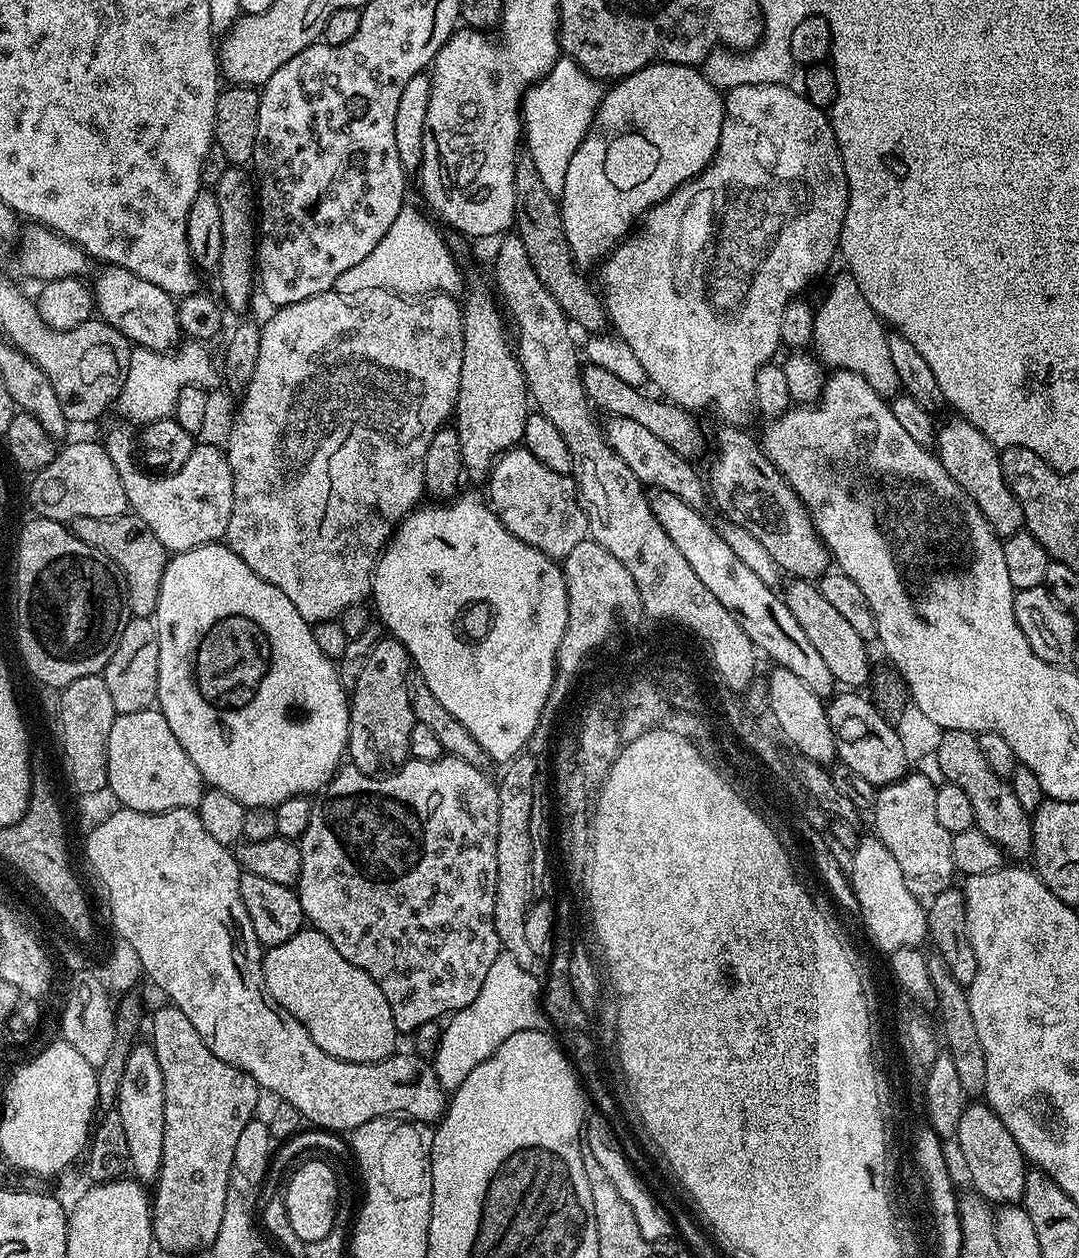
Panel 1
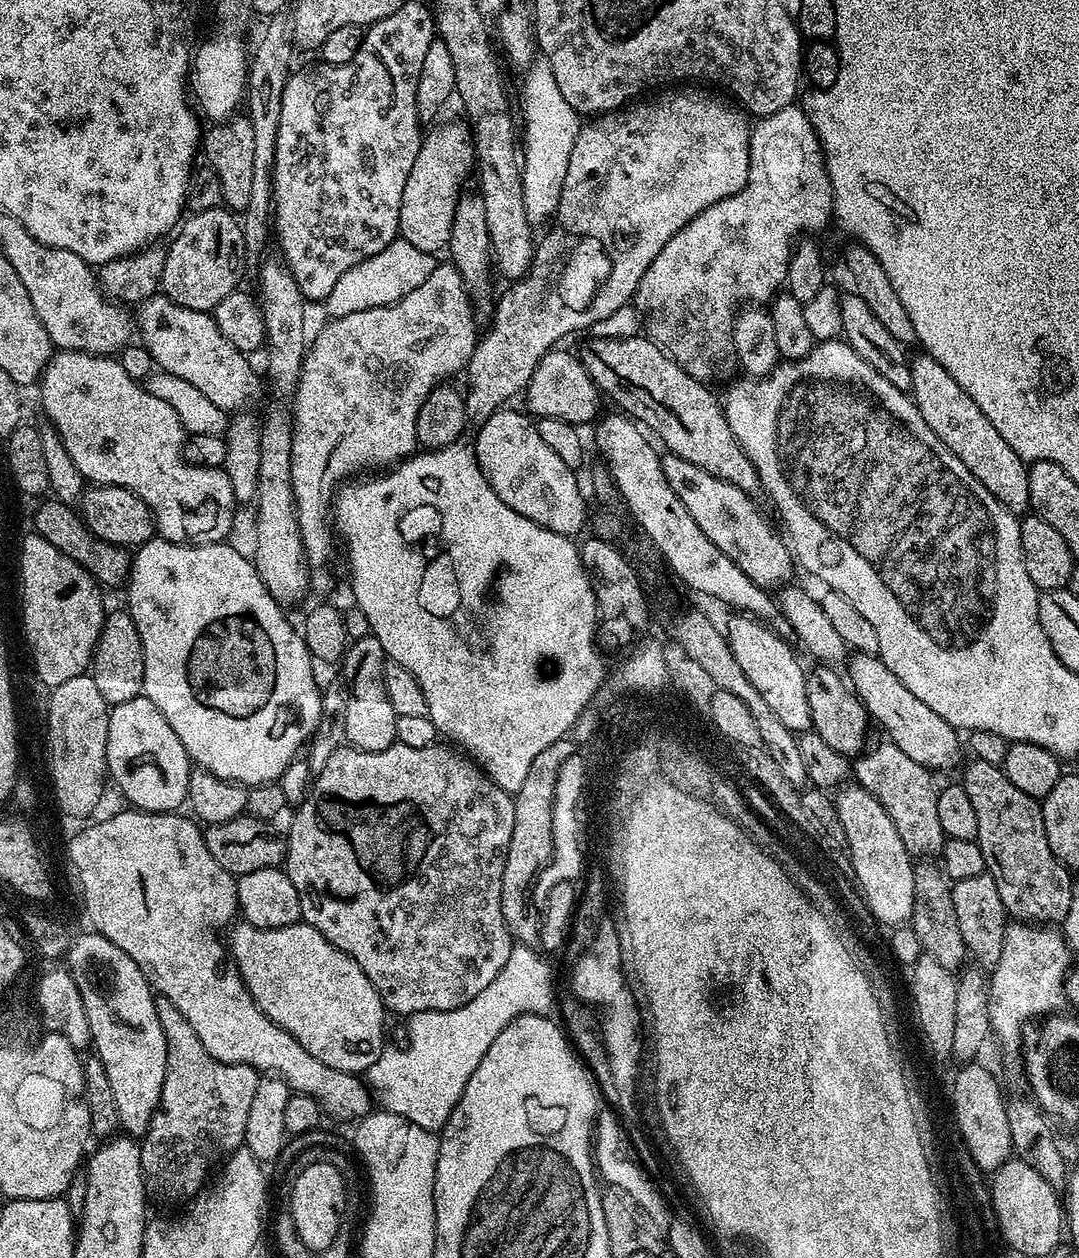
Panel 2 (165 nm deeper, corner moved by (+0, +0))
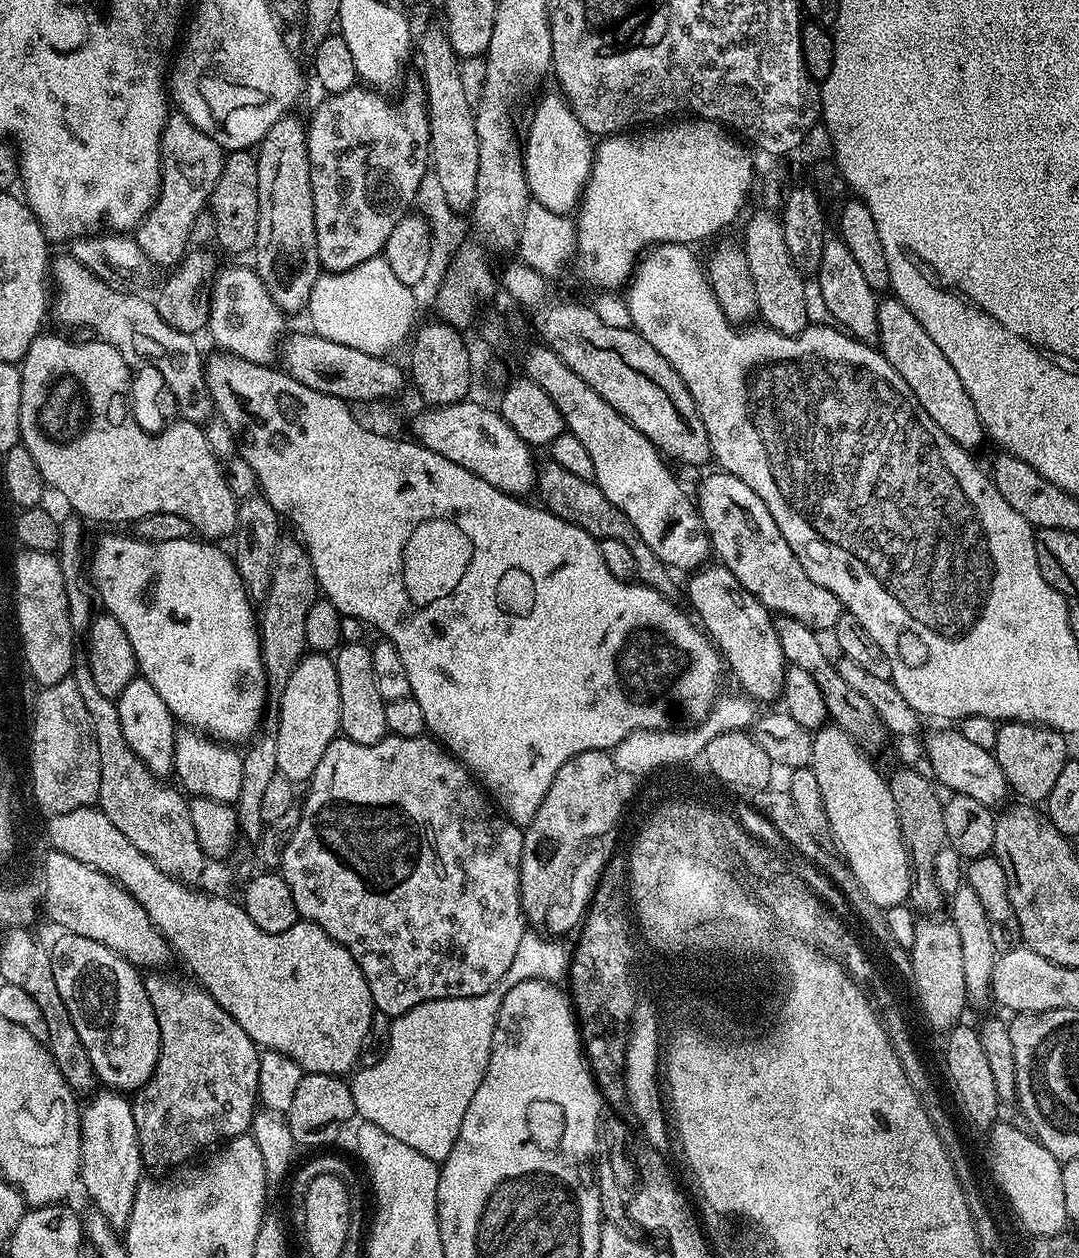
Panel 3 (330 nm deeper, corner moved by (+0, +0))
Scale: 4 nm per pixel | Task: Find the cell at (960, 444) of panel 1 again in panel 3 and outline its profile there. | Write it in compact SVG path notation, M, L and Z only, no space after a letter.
M895 294L881 299L878 303L878 350L894 366L894 370L910 386L914 398L934 418L938 430L946 434L960 448L976 450L986 440L984 424L978 418L978 410L974 410L974 402L970 394L966 394L966 386L962 386L962 378L958 378L954 366L946 359L946 354L938 350L934 338L922 330L922 322L906 310L906 306Z

